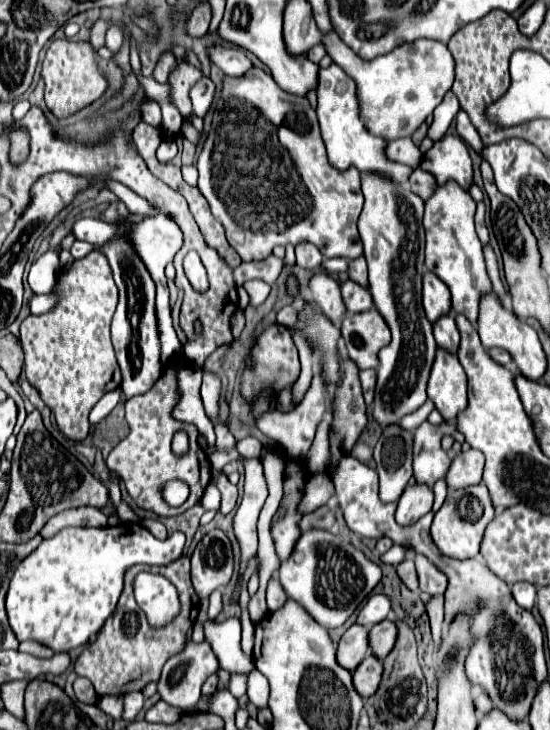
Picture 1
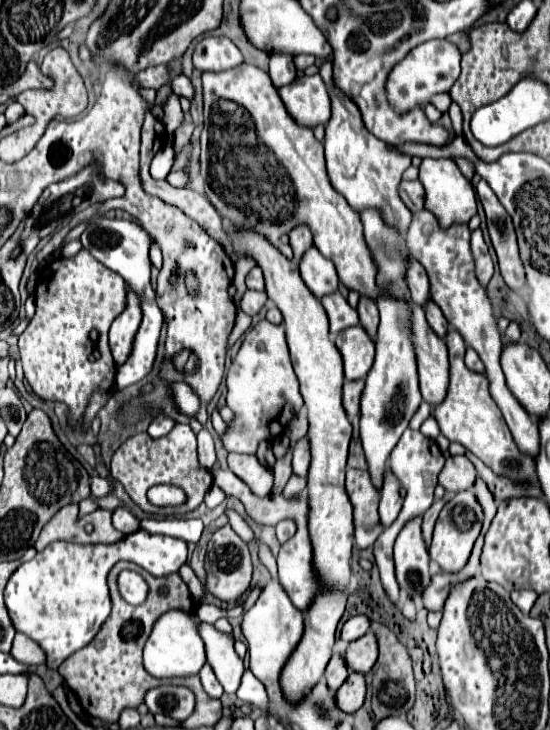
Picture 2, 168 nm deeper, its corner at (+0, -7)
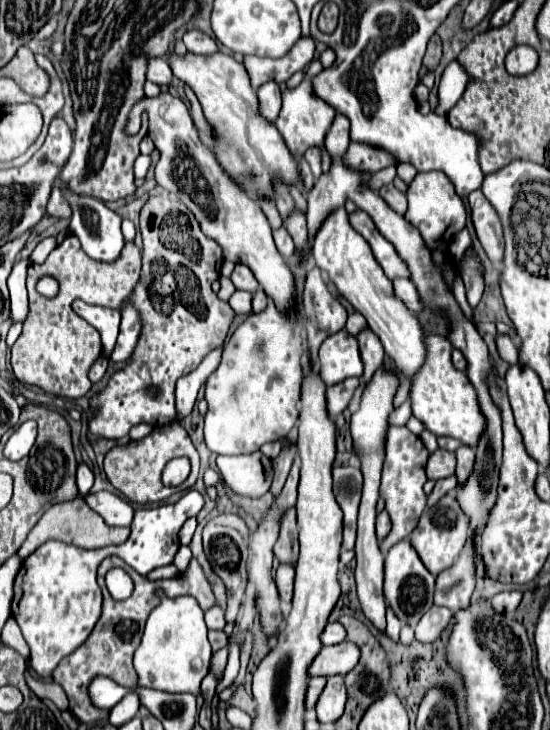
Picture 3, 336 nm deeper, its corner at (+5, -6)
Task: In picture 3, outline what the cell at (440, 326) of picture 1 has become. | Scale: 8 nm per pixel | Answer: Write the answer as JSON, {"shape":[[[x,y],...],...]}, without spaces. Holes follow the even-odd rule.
{"shape":[[[394,280],[394,290],[398,294],[398,298],[412,310],[412,312],[422,312],[424,310],[424,302],[414,286],[412,280]]]}

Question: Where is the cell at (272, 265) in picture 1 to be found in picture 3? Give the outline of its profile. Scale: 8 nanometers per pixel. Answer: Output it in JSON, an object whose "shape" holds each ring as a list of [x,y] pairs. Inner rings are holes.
{"shape":[[[236,264],[234,272],[232,272],[232,282],[238,290],[248,290],[248,292],[256,292],[260,286],[258,286],[258,280],[254,278],[254,274],[248,270],[248,266],[242,266],[242,264]]]}

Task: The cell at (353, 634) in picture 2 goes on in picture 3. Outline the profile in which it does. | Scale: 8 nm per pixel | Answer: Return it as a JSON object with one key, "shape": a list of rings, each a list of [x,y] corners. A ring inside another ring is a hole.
{"shape":[[[332,622],[326,626],[326,630],[322,632],[322,642],[324,646],[332,646],[332,644],[340,644],[342,640],[346,640],[346,628],[340,622]]]}

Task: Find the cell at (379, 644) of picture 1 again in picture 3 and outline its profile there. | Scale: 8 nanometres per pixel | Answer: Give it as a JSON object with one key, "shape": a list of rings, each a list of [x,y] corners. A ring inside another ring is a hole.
{"shape":[[[340,642],[336,646],[324,646],[318,658],[310,666],[310,676],[346,676],[360,660],[360,648],[354,642]]]}

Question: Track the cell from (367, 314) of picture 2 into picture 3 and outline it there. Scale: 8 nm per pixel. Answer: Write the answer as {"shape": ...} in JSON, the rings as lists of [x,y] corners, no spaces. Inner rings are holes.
{"shape":[[[370,328],[360,330],[360,334],[356,338],[360,344],[362,362],[364,362],[364,382],[368,382],[372,378],[372,374],[376,372],[376,368],[384,362],[384,348],[382,348],[380,338]]]}

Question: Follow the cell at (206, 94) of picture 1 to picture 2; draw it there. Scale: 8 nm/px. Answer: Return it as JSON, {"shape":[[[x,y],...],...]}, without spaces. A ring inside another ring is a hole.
{"shape":[[[175,75],[171,79],[171,89],[173,89],[175,95],[183,95],[187,99],[193,97],[193,85],[191,85],[191,81],[185,75]]]}

